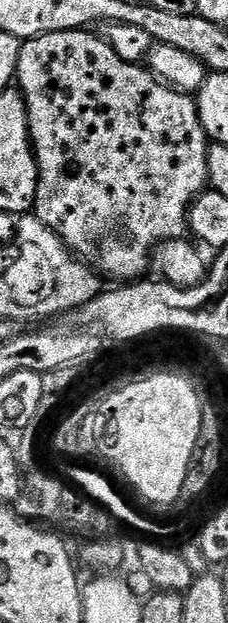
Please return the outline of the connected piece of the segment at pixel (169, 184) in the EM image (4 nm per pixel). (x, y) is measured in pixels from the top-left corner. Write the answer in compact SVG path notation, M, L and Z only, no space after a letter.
M82 29L65 32L49 32L22 42L19 49L19 63L16 86L25 101L25 120L29 123L29 140L33 142L33 155L37 158L37 192L32 214L53 230L66 247L90 267L97 275L117 281L137 281L149 271L149 258L154 258L159 245L173 239L186 238L189 231L189 209L193 200L206 190L209 182L207 173L207 153L211 140L206 135L197 112L197 100L192 94L179 91L167 83L162 83L148 66L128 63L111 49L111 45L100 34L92 35L92 30Z

